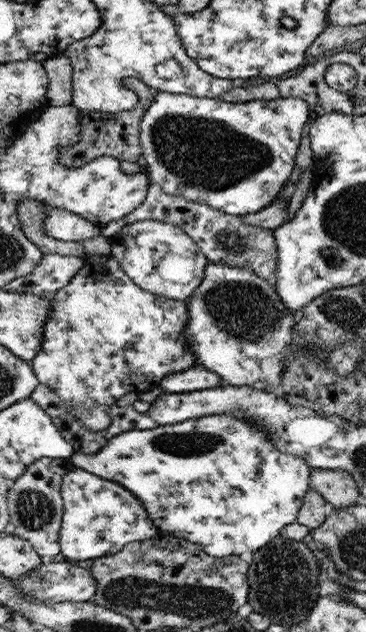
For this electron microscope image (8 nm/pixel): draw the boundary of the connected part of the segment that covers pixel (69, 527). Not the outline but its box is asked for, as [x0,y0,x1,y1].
[61,467,162,561]

